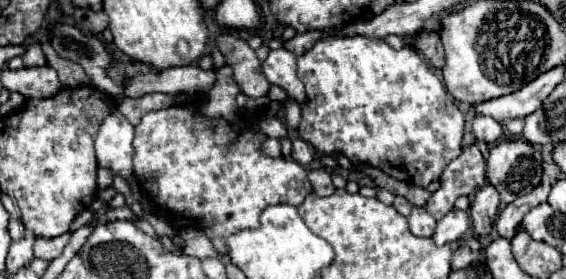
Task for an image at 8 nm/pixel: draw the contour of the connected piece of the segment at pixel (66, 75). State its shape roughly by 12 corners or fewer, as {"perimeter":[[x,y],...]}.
{"perimeter":[[43,44],[47,66],[65,86],[89,84],[81,66],[63,60],[49,44]]}

